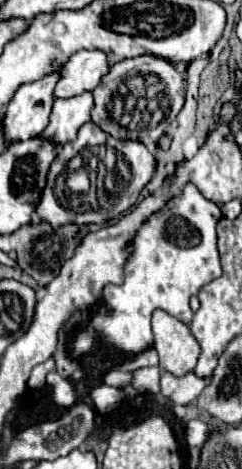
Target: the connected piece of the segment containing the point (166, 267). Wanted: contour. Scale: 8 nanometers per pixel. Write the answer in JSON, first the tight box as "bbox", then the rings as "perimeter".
{"bbox":[69,184,223,358],"perimeter":[[[187,184],[179,196],[171,198],[161,210],[151,214],[131,240],[131,254],[123,266],[125,282],[121,286],[107,284],[89,322],[73,332],[69,340],[71,358],[89,354],[97,344],[125,356],[135,356],[151,348],[151,317],[157,308],[191,324],[193,312],[189,308],[189,298],[197,294],[201,286],[223,274],[215,234],[221,216],[219,206],[203,198],[193,184]]]}

